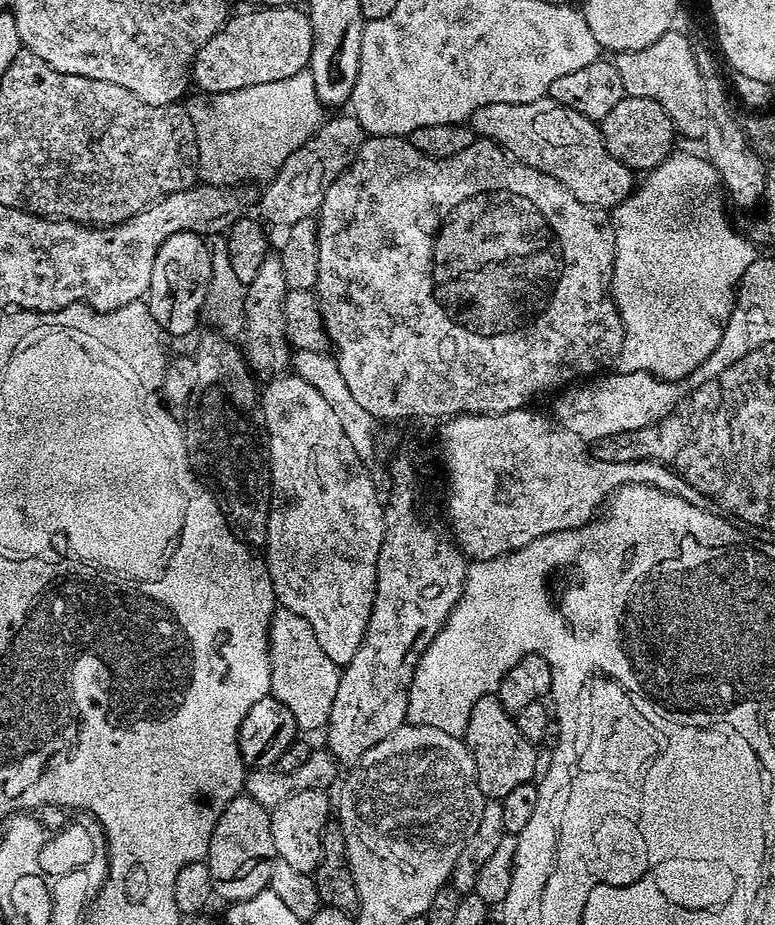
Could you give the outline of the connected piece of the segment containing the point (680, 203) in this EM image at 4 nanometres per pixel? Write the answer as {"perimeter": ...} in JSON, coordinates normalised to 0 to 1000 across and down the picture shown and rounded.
{"perimeter":[[[868,163],[867,168],[861,169],[854,176],[840,183],[832,190],[836,191],[827,199],[825,196],[817,202],[815,209],[787,229],[795,258],[790,322],[795,325],[795,334],[803,344],[805,354],[805,369],[797,386],[797,394],[808,402],[837,402],[840,406],[848,406],[852,411],[877,411],[881,406],[890,405],[901,396],[906,396],[906,391],[911,391],[911,387],[916,387],[916,383],[926,374],[948,330],[957,296],[963,296],[968,283],[975,280],[978,272],[977,269],[970,269],[969,262],[957,252],[945,248],[943,240],[934,235],[934,229],[929,226],[929,216],[923,212],[924,203],[926,208],[924,184],[907,168],[897,169],[893,164]]]}

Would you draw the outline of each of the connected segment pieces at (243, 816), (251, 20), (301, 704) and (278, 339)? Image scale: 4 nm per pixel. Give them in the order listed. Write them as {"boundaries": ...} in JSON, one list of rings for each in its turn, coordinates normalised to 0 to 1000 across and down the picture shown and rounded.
{"boundaries":[[[[319,858],[303,861],[289,872],[276,897],[266,933],[274,950],[274,963],[289,975],[321,973],[328,966],[342,963],[348,954],[351,931],[357,929],[351,901],[351,879]]],[[[335,9],[332,13],[315,13],[311,17],[301,16],[255,54],[255,58],[248,65],[245,86],[253,91],[263,102],[283,102],[285,99],[301,99],[312,97],[317,93],[338,93],[338,89],[359,89],[359,84],[374,84],[374,80],[385,80],[394,77],[400,67],[400,54],[403,53],[403,25],[397,23],[396,12],[382,9]]],[[[360,655],[352,658],[351,668],[346,674],[346,697],[346,707],[350,714],[350,751],[355,752],[356,757],[364,759],[379,772],[382,784],[388,790],[417,788],[423,781],[431,750],[435,749],[439,736],[437,721],[417,706],[415,698],[410,697],[410,692],[405,689],[397,670]]],[[[348,275],[334,289],[328,305],[319,307],[315,317],[317,358],[312,363],[312,381],[332,403],[356,404],[373,397],[374,373],[366,362],[366,323],[372,315],[374,312],[369,309],[369,301],[364,296],[360,276]]]]}

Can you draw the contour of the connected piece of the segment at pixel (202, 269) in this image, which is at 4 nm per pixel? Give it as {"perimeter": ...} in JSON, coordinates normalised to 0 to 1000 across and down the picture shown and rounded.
{"perimeter":[[[255,251],[219,253],[199,279],[188,331],[201,346],[201,354],[218,362],[237,361],[261,342],[268,323],[268,307],[274,304],[274,275],[265,256]]]}

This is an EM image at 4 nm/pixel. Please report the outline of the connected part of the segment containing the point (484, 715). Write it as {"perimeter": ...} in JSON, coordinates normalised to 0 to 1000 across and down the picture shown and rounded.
{"perimeter":[[[644,751],[623,752],[612,759],[596,799],[612,819],[617,854],[630,865],[646,866],[665,851],[688,846],[693,838],[693,805],[674,798],[674,789],[668,789],[662,771],[646,763]]]}

